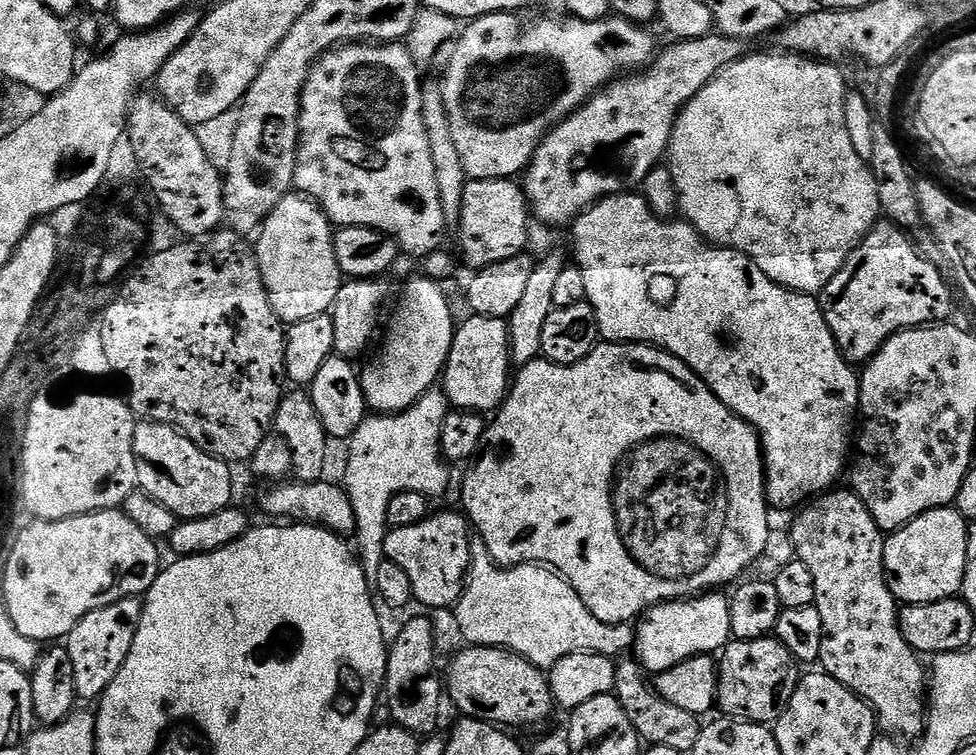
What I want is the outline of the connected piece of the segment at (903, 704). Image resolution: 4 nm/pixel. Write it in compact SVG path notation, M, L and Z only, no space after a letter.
M829 490L805 503L795 513L796 521L790 527L792 545L796 548L795 559L806 562L814 577L815 606L818 614L822 614L819 667L845 684L856 696L863 696L875 712L879 727L887 735L893 738L919 738L926 731L926 664L921 653L911 648L906 638L902 638L898 601L888 588L884 571L885 533L880 531L855 492L836 491Z

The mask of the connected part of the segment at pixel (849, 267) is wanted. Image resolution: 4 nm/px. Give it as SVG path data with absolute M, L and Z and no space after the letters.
M881 219L846 258L842 270L838 270L838 274L830 278L824 291L819 293L820 309L830 326L830 334L834 334L838 350L853 366L860 366L871 360L897 332L905 332L908 328L923 328L933 322L947 321L951 317L948 315L952 312L953 285L946 276L944 281L943 274L912 245L908 236L911 235L891 220Z

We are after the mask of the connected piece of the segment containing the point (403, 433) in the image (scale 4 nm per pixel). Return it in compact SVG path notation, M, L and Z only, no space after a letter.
M433 390L418 398L405 412L365 415L358 430L346 441L348 465L344 468L342 487L348 493L350 506L354 506L354 544L356 540L358 559L369 581L378 575L378 566L385 559L384 539L390 531L386 510L390 508L390 498L403 492L433 494L448 488L449 465L440 451L440 439L442 422L446 422L449 411L443 391Z

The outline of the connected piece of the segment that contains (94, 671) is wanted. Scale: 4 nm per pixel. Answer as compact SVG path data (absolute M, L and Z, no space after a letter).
M139 599L119 600L110 606L102 606L83 616L66 637L66 647L70 662L74 662L74 686L81 701L99 701L100 697L114 682L118 670L134 646L134 634L138 634L138 622L142 618L143 603Z

